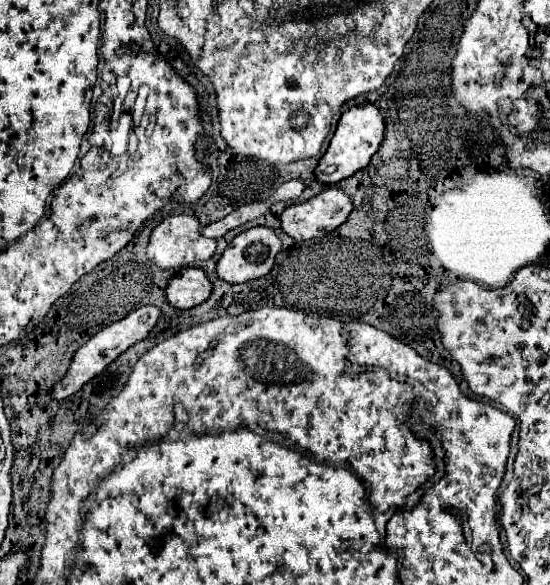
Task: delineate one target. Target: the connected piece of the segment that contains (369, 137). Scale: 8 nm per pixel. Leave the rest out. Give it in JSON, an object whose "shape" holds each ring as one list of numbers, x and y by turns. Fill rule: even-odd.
{"shape":[[365,104,365,106,355,106,349,112,345,112,337,124,335,136,331,138,331,144,323,158,319,160,315,168,315,178,323,184,335,184,343,178,353,176,357,170,365,168,371,160,371,156,377,152,377,148,383,142,383,130,385,130,385,120,383,114,379,112,377,106],[329,170,329,172,327,172]]}

